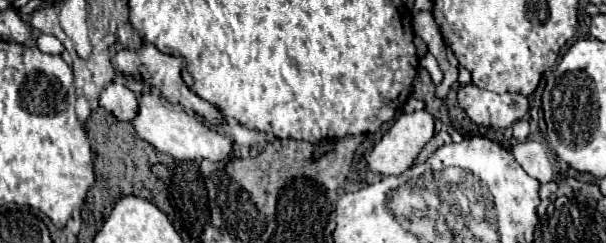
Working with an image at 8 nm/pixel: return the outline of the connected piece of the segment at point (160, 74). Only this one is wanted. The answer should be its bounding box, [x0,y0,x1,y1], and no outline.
[113,43,225,125]

